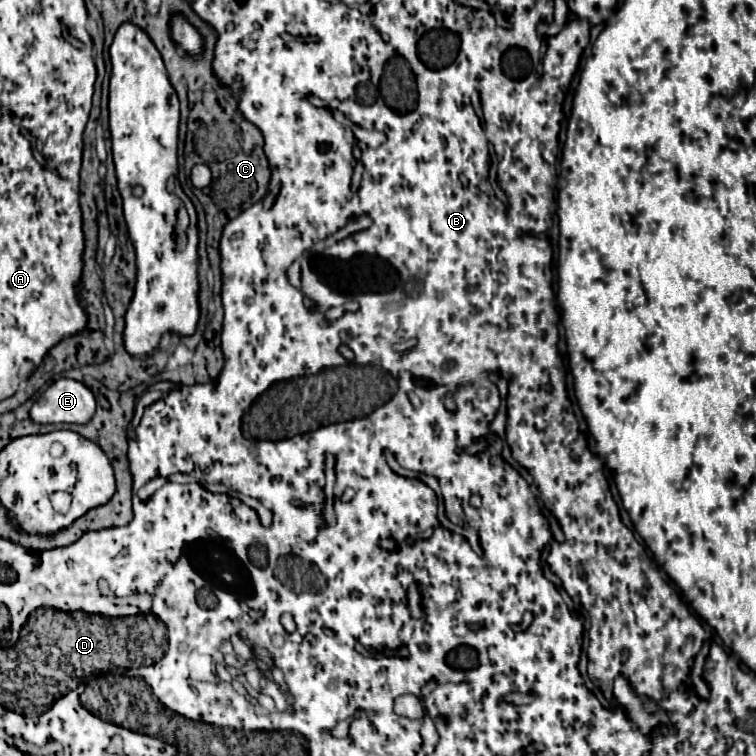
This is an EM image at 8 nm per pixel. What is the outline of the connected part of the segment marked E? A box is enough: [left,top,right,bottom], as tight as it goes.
[30,379,96,423]

